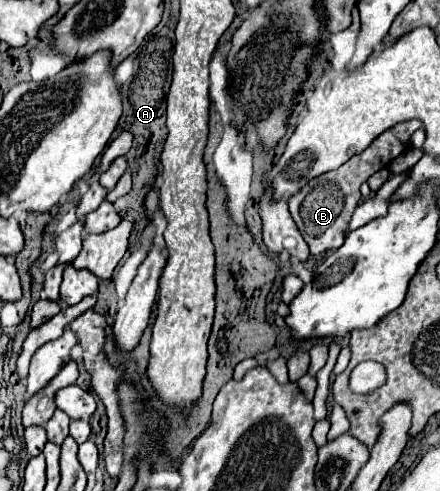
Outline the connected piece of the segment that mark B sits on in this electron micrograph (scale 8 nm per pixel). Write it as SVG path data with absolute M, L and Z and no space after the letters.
M408 120L392 126L390 130L382 132L364 152L352 156L346 164L342 164L338 170L326 172L314 182L306 184L298 194L292 194L288 200L290 214L304 236L306 244L310 246L310 254L322 254L322 252L332 252L338 250L344 242L344 230L352 218L354 208L360 202L360 184L368 180L374 172L386 168L394 158L398 158L402 152L410 148L410 136L414 130L422 128L422 122L418 120Z

